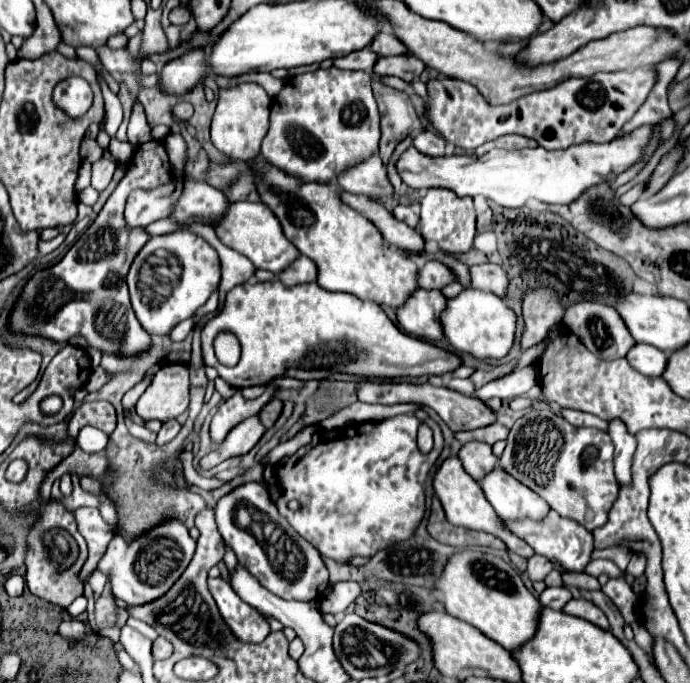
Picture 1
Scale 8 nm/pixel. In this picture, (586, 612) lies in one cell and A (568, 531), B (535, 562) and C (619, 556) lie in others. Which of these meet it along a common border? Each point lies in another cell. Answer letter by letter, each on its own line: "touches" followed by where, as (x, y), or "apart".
A: apart
B: apart
C: apart

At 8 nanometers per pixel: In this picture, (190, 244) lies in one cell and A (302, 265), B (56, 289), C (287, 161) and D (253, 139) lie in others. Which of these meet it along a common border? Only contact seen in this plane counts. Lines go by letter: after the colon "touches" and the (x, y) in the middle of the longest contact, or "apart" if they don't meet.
A: apart
B: touches (132, 306)
C: apart
D: apart

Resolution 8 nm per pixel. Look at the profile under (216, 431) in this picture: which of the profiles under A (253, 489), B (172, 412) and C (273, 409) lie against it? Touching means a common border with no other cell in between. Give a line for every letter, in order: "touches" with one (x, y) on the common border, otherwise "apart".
A: apart
B: apart
C: touches (264, 404)

